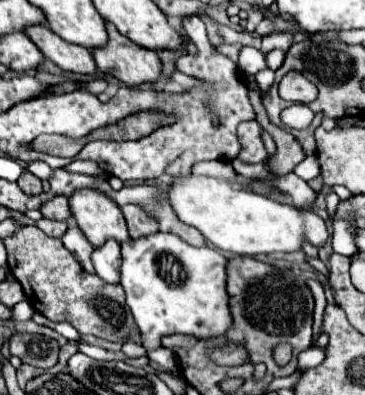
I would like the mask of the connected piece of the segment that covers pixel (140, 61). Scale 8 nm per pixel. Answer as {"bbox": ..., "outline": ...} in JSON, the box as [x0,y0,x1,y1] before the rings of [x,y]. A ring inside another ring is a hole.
{"bbox":[94,22,162,86],"outline":[[[110,22],[108,28],[108,44],[104,48],[94,50],[96,66],[104,72],[120,80],[128,86],[140,86],[146,82],[156,82],[162,76],[162,62],[156,52],[146,50],[126,36],[122,36]]]}

